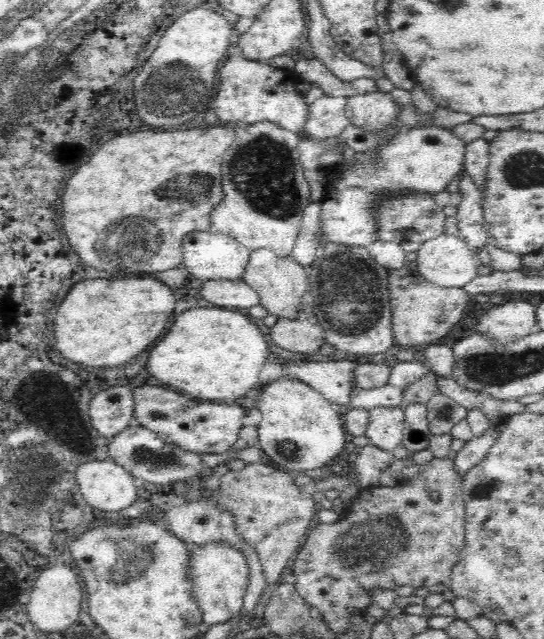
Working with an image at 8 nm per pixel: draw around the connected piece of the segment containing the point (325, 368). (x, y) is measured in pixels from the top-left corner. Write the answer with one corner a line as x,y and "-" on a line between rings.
353,358
345,361
283,361
274,363
267,361
260,373
259,381
265,385
275,379
277,367
287,371
296,379
310,385
323,394
330,402
338,405
348,405
355,381
356,363

